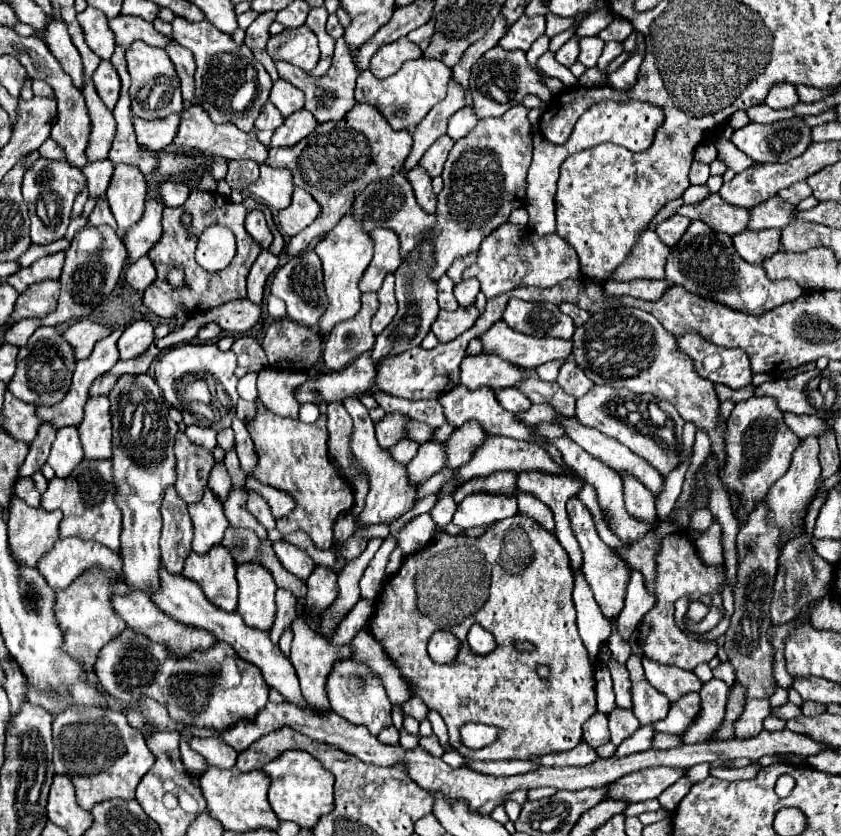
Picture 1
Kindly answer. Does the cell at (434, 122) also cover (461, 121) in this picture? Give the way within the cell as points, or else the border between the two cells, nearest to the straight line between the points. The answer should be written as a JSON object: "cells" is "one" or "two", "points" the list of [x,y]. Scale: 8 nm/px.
{"cells":"two","points":[[447,133],[449,119],[456,112],[459,112],[462,108],[465,107]]}

